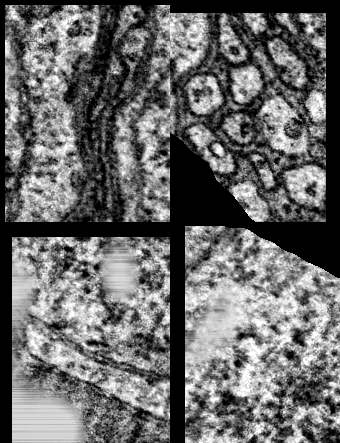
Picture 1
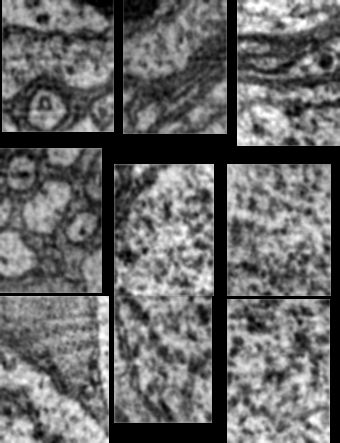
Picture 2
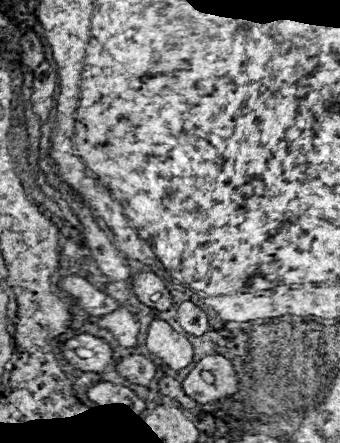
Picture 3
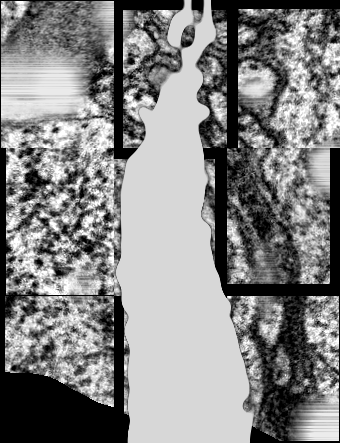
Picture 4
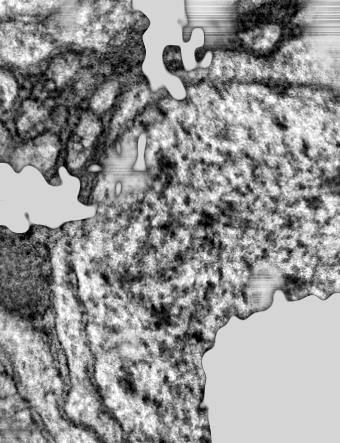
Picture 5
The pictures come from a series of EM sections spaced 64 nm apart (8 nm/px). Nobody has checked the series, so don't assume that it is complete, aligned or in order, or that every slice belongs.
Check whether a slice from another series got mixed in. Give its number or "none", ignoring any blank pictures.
none

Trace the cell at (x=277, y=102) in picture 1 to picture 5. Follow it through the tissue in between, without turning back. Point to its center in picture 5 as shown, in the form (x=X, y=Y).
(x=35, y=157)

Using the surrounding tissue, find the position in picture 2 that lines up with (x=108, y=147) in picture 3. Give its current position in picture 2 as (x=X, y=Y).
(x=256, y=130)

